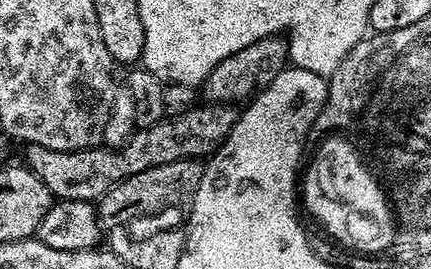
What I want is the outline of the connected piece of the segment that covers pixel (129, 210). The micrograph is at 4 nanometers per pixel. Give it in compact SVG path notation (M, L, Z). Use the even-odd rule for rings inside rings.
M199 159L166 162L166 166L154 166L150 170L142 170L142 174L134 174L122 182L118 182L98 201L100 223L105 229L116 224L127 225L128 220L136 220L139 216L152 216L155 212L164 212L167 208L187 209L192 196L198 190L198 182L202 182L204 164Z

